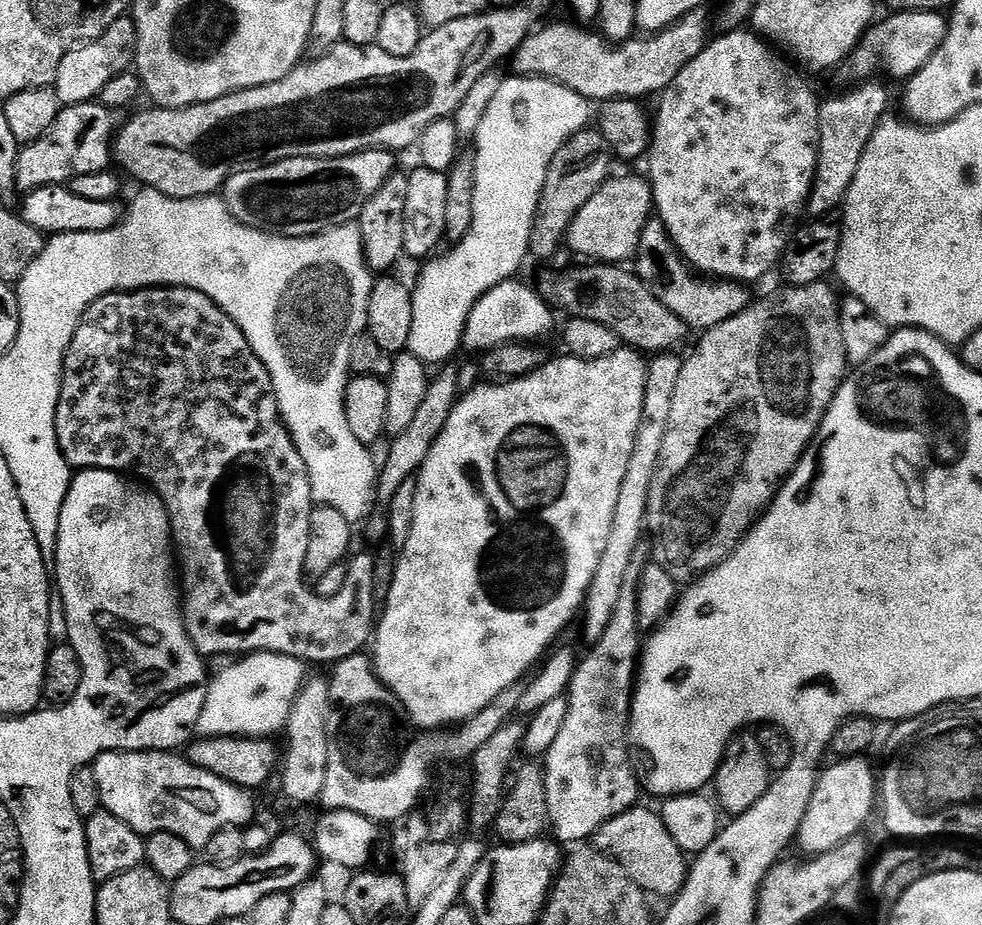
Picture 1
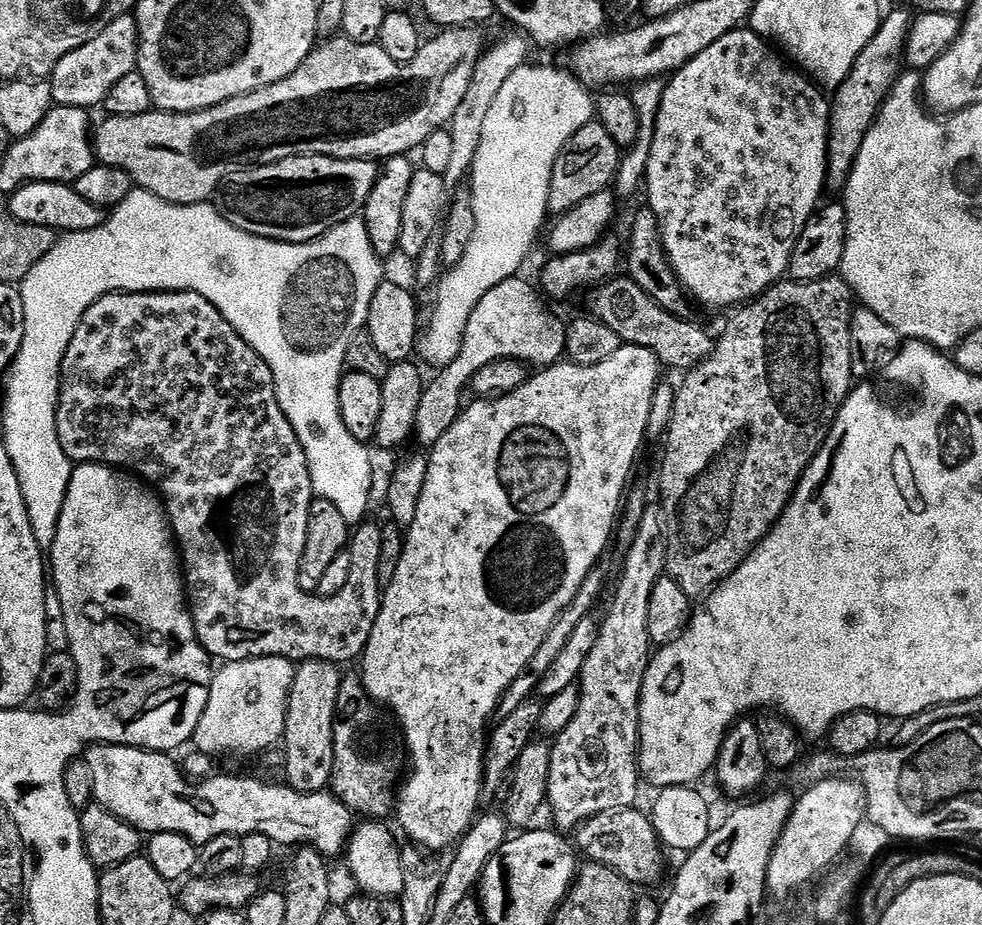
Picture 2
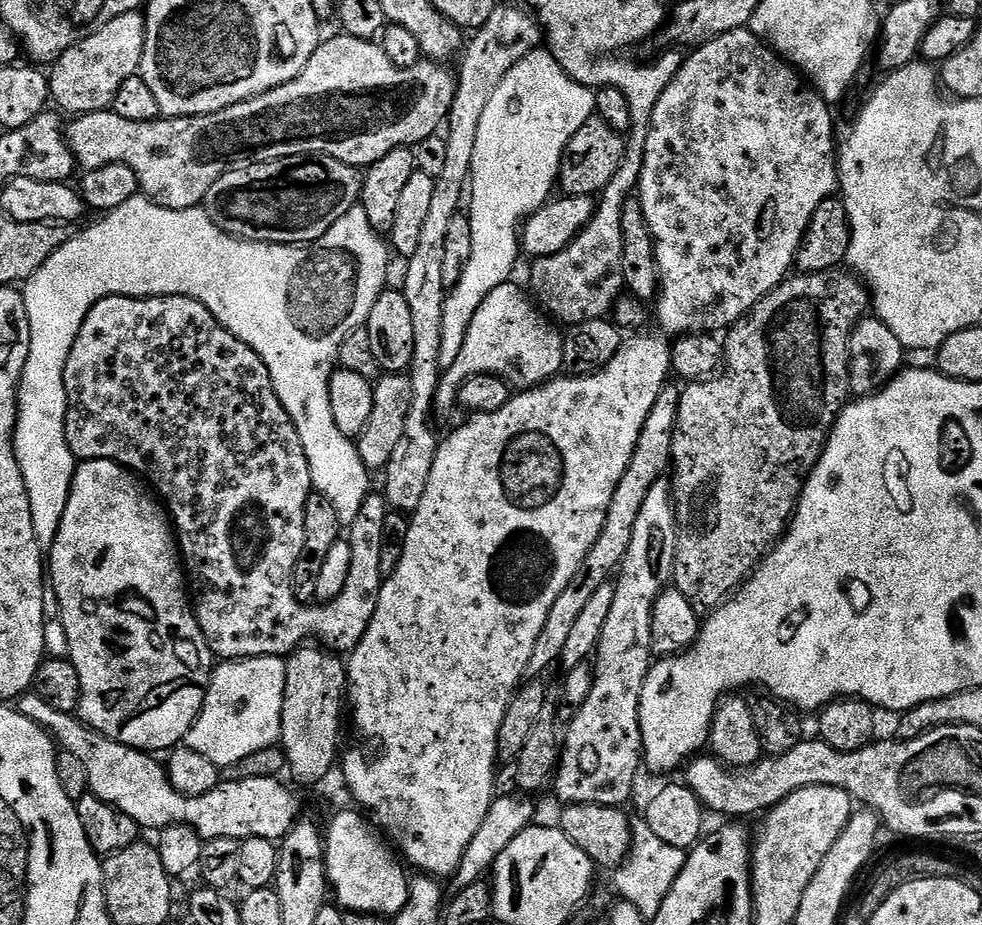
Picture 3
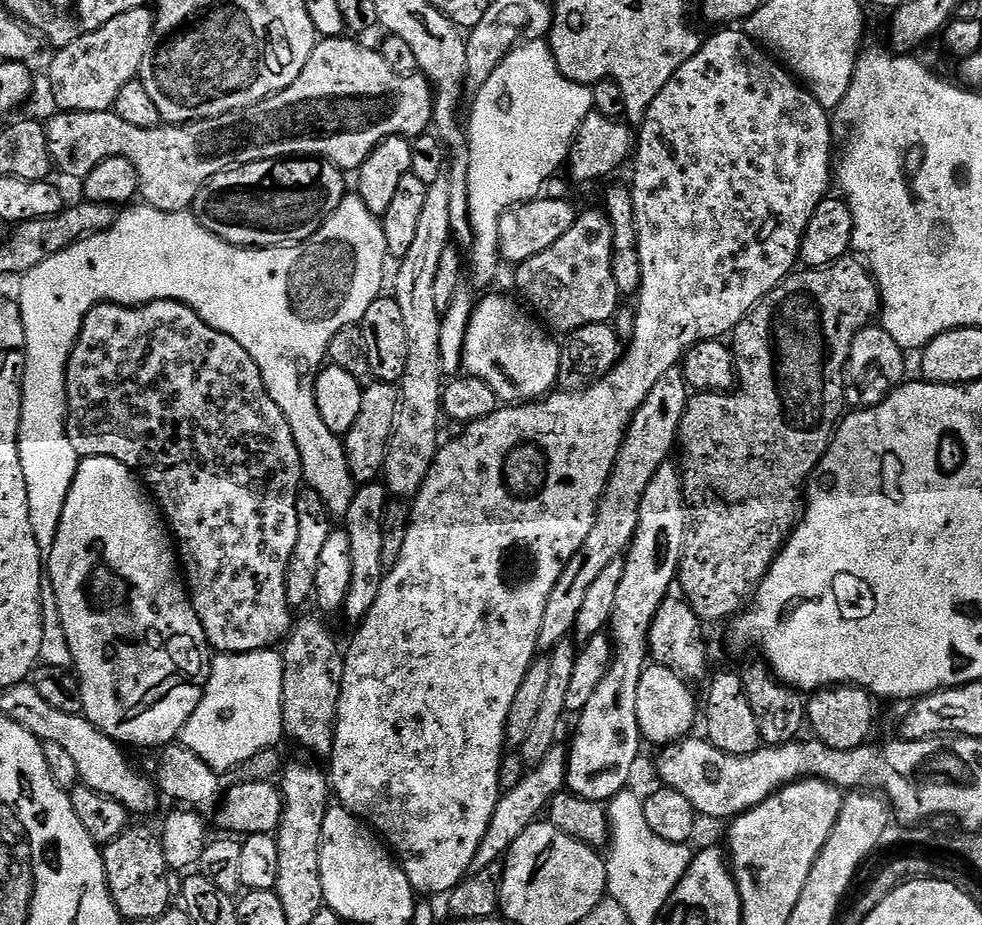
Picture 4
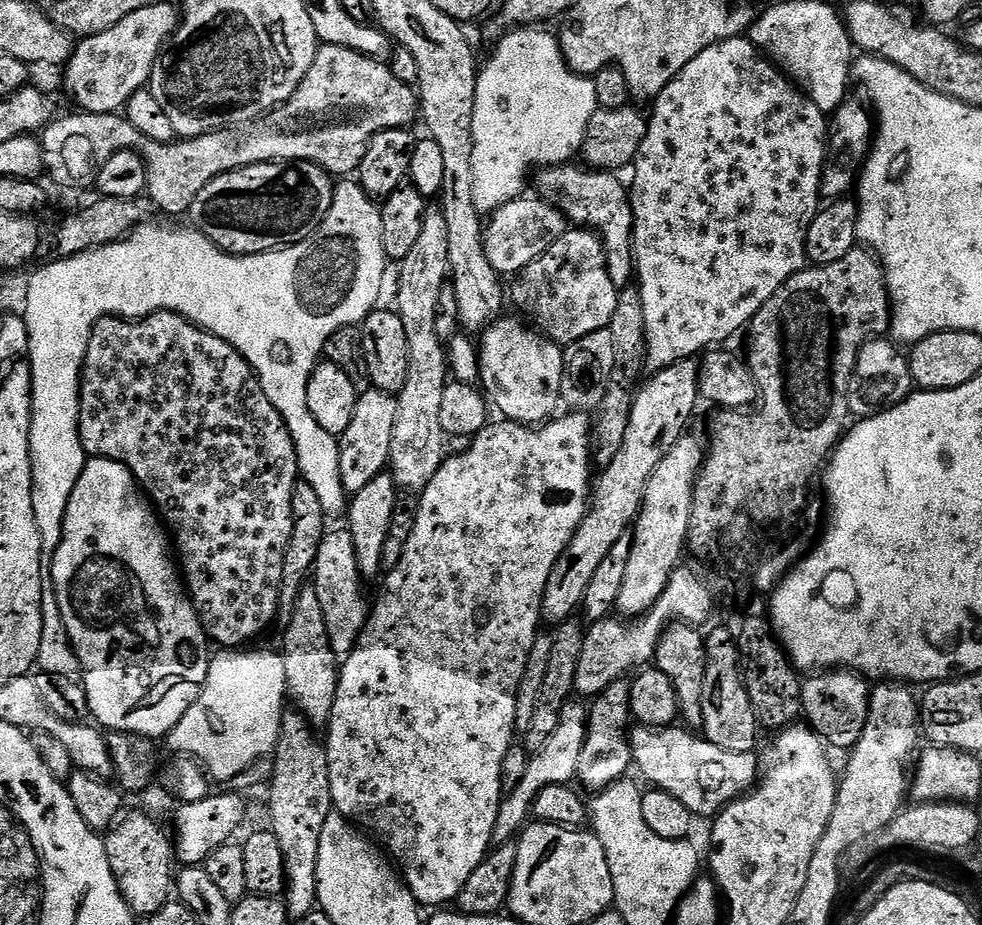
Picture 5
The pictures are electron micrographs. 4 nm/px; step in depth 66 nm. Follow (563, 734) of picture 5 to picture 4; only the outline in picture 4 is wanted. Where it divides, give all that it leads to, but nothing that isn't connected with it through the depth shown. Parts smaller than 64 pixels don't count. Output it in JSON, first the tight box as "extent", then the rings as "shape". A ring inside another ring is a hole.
{"extent":[472,746,568,872],"shape":[[[557,746],[542,758],[540,764],[535,765],[528,773],[513,786],[512,789],[505,791],[501,795],[498,806],[494,810],[494,818],[490,818],[490,826],[486,830],[486,838],[482,838],[482,846],[478,846],[478,854],[474,854],[472,872],[486,870],[486,866],[494,866],[501,863],[507,857],[508,852],[526,834],[526,830],[531,824],[537,823],[536,816],[545,811],[548,803],[556,795],[565,791],[568,782],[568,748]]]}

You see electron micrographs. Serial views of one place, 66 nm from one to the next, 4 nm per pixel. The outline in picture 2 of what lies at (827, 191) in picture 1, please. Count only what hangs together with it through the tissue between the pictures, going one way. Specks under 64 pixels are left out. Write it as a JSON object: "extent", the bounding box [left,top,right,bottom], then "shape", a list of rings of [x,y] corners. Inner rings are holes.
{"extent":[828,12,913,189],"shape":[[[892,12],[881,19],[878,34],[870,38],[866,50],[858,54],[858,62],[850,70],[850,74],[834,90],[836,97],[830,100],[830,115],[828,117],[828,179],[829,189],[843,189],[848,183],[852,167],[862,148],[862,142],[876,121],[880,107],[888,100],[890,90],[896,80],[902,75],[902,60],[908,46],[908,35],[912,29],[913,13]],[[909,12],[909,13],[908,13]],[[900,56],[900,60],[899,60]],[[901,64],[901,68],[900,68]]]}

